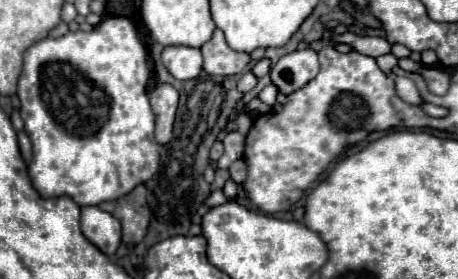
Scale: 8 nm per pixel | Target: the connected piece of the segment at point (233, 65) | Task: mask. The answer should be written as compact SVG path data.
M214 30L212 38L200 48L204 58L204 72L214 76L232 76L236 72L242 72L250 64L250 56L244 52L232 50L224 34L220 30Z

